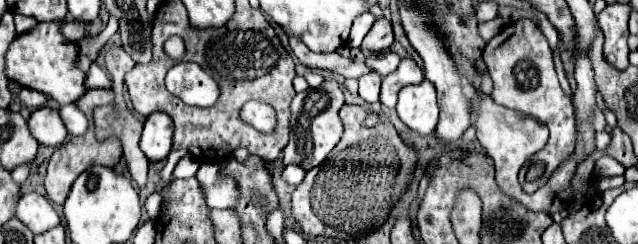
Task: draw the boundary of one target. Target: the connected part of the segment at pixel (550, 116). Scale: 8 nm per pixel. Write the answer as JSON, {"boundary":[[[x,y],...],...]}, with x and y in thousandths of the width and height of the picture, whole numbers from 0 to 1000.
{"boundary":[[[815,82],[809,107],[790,107],[781,148],[774,148],[762,197],[759,197],[759,254],[768,287],[768,311],[774,328],[774,369],[771,369],[771,410],[784,434],[812,451],[824,475],[834,475],[840,492],[846,492],[850,508],[859,516],[862,533],[862,566],[859,590],[831,639],[831,664],[853,664],[856,672],[856,705],[846,738],[840,746],[824,746],[824,689],[815,697],[815,754],[818,779],[834,795],[840,787],[850,754],[856,754],[862,738],[862,721],[871,705],[871,689],[878,689],[878,672],[884,656],[893,648],[893,631],[900,623],[903,598],[903,508],[900,508],[900,451],[897,451],[897,410],[881,377],[875,311],[871,311],[871,279],[868,279],[868,246],[865,246],[865,205],[856,172],[856,156],[850,148],[850,131],[843,123],[840,98],[834,98],[831,82]]]}

